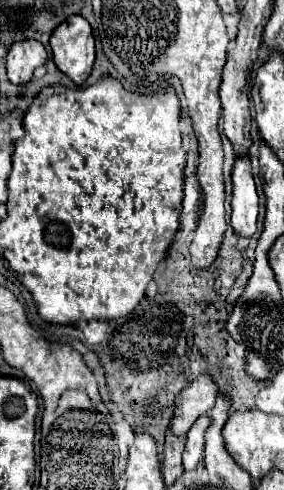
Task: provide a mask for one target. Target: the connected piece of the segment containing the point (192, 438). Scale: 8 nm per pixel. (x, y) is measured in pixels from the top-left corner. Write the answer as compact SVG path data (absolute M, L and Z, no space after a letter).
M202 415L196 419L196 423L190 427L186 435L186 451L184 451L184 469L196 469L200 459L204 457L204 429L208 427L208 417Z

